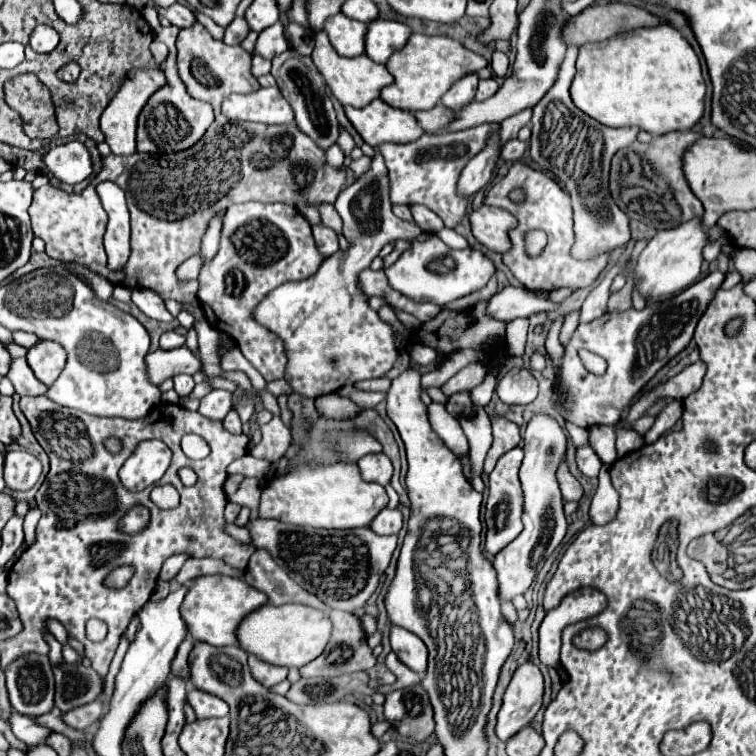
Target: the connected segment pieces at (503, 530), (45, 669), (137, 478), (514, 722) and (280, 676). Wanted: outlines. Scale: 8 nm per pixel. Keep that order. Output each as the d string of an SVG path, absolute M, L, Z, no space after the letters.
M515 447L497 461L497 467L489 475L489 497L487 497L487 511L485 511L485 523L487 523L485 551L487 555L497 555L523 531L523 523L521 523L523 491L521 491L521 481L519 481L521 463L523 463L523 449Z
M21 655L5 669L9 701L17 713L43 715L53 709L55 679L47 655Z
M141 441L119 469L119 479L129 491L143 491L161 479L171 461L171 449L163 441Z
M523 663L503 695L503 705L497 715L495 733L501 741L513 737L519 729L533 721L543 701L543 675L533 663Z
M249 657L249 667L251 667L251 673L253 677L265 685L265 687L275 687L279 685L281 681L287 679L287 673L289 669L287 667L275 667L275 665L269 665L269 663L261 663L257 657Z

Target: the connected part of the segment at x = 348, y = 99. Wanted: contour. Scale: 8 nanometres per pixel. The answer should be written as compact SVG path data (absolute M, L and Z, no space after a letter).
M317 33L315 37L315 49L313 49L313 63L317 65L319 73L325 77L327 87L331 89L331 93L337 97L337 101L341 105L353 105L353 107L365 107L367 103L371 103L373 99L379 97L379 91L387 85L393 83L391 73L387 71L385 65L377 65L375 61L371 61L367 55L359 55L359 57L341 57L337 55L337 51L331 47L329 39L325 33Z

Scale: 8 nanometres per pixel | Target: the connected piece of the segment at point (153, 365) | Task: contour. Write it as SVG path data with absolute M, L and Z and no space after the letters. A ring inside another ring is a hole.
M179 347L171 351L157 349L153 353L147 353L145 365L149 371L149 381L153 385L161 385L165 379L173 375L179 375L179 373L193 375L195 371L201 369L201 363L193 357L193 353L187 347Z

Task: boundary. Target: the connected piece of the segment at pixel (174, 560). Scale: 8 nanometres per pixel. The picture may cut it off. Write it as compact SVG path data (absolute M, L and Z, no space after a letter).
M185 553L176 554L168 558L162 566L159 578L164 581L173 579L188 558L190 556Z

